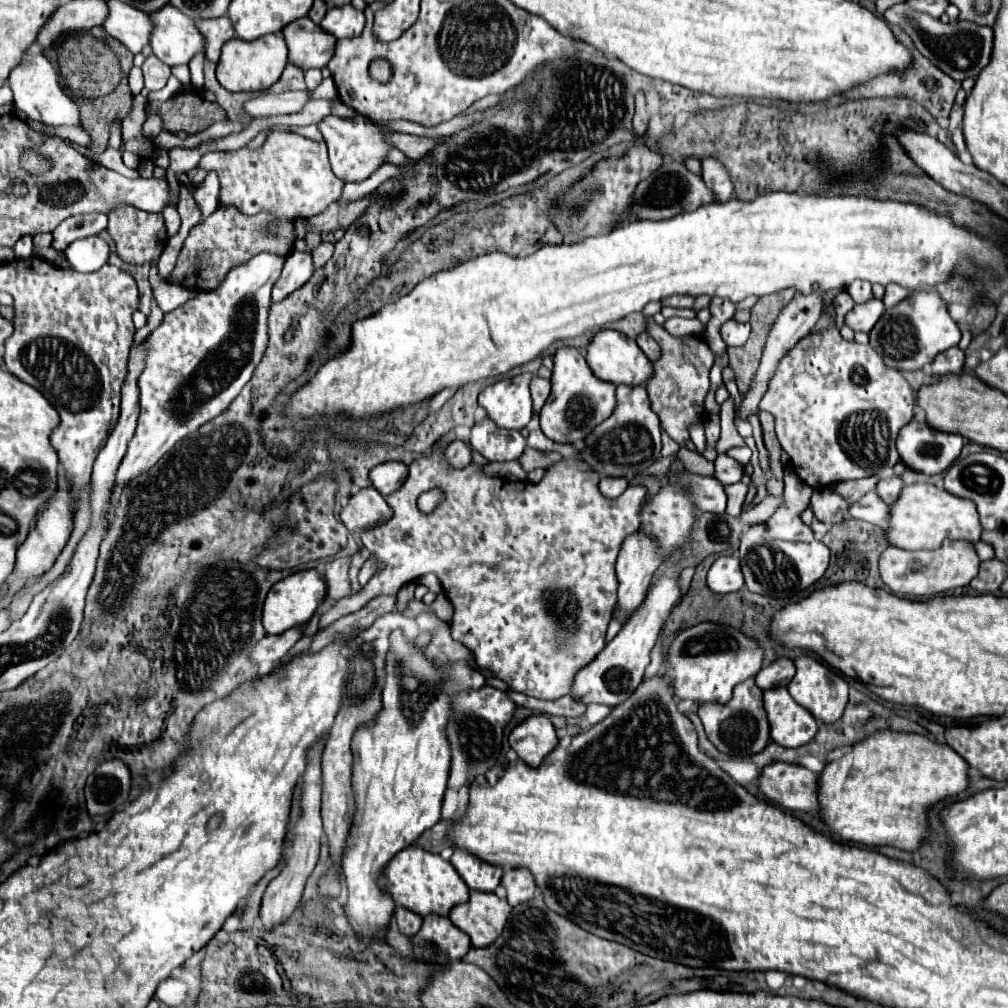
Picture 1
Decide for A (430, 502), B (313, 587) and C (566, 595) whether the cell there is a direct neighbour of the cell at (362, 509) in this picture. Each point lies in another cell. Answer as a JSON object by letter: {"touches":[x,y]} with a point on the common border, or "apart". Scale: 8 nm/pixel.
{"A":"apart","B":"apart","C":{"touches":[381,522]}}

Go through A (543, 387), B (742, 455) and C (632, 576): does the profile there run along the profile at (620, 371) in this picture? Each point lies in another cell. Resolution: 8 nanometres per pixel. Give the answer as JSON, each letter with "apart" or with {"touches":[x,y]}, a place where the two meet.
{"A":"apart","B":"apart","C":"apart"}

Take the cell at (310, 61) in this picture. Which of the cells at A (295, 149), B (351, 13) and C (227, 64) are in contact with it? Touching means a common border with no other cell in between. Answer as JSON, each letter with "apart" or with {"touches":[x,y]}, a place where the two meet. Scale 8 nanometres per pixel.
{"A":"apart","B":{"touches":[327,31]},"C":{"touches":[286,46]}}

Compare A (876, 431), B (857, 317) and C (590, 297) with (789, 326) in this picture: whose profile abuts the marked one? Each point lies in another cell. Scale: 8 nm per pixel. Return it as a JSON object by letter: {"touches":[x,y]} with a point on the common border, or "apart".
{"A":{"touches":[776,367]},"B":"apart","C":{"touches":[811,290]}}

